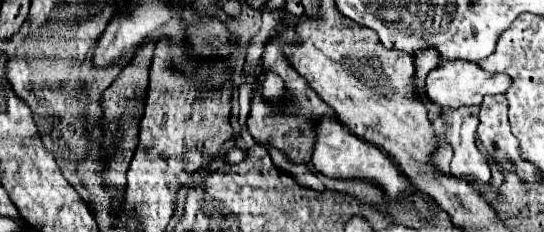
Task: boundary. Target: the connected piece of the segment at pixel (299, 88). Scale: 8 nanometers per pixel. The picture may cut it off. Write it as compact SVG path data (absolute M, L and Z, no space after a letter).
M288 25L288 27L278 27L278 37L276 41L268 43L266 49L264 49L264 59L262 59L262 65L272 69L274 73L278 73L284 81L286 81L286 89L290 93L290 99L288 103L282 107L282 111L276 111L272 105L266 105L266 101L260 99L260 93L256 91L254 93L254 99L252 99L252 111L250 111L250 117L248 117L248 131L250 135L256 139L258 145L270 145L270 147L276 147L278 151L282 151L290 161L294 163L308 163L310 157L312 157L312 147L314 147L314 121L322 115L328 115L334 119L334 111L324 105L324 101L320 101L320 97L314 93L314 89L306 83L304 77L300 77L288 61L284 61L284 41L292 39L294 37L294 25Z

